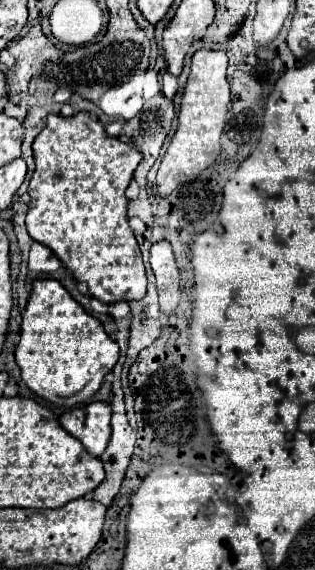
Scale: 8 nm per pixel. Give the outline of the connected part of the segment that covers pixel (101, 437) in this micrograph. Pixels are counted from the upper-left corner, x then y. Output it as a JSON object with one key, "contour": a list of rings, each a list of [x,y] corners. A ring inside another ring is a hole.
{"contour":[[[93,401],[75,407],[59,417],[61,425],[77,437],[91,455],[101,455],[111,437],[111,405],[105,401]]]}

